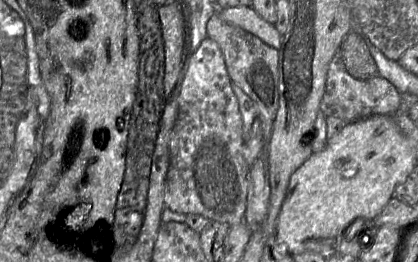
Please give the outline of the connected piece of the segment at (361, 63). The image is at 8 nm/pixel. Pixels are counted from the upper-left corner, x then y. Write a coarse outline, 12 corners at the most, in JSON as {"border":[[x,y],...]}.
{"border":[[350,31],[338,53],[347,72],[367,80],[379,76],[363,35]]}

